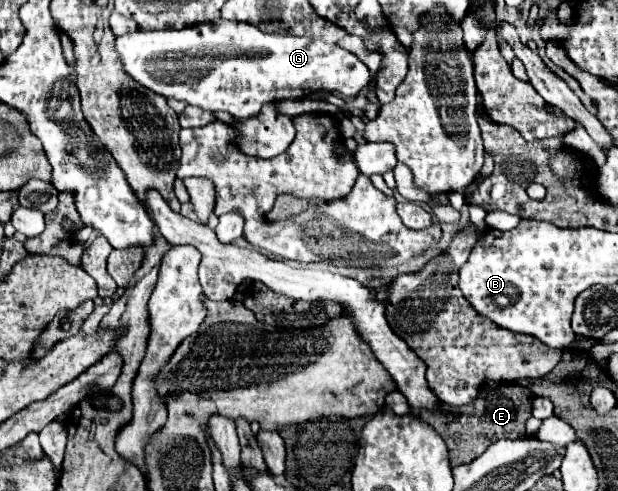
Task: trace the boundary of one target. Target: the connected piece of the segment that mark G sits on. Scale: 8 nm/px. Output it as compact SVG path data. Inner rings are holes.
M214 20L204 22L186 30L166 30L166 32L130 32L124 36L116 36L116 52L120 56L122 68L130 78L136 78L138 84L146 86L148 90L162 94L164 98L174 98L198 106L202 110L218 112L224 110L232 114L236 120L246 120L256 116L262 106L278 100L300 100L318 90L336 90L344 96L356 96L370 80L372 74L368 66L352 52L340 48L338 44L326 44L322 40L312 38L298 38L288 34L266 34L252 24L236 22L236 20ZM246 46L258 46L258 50L246 50Z

